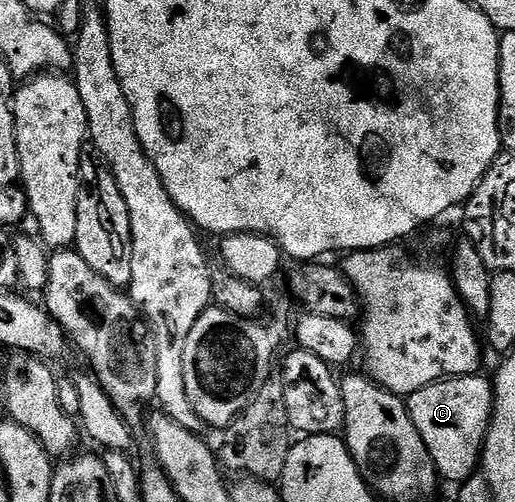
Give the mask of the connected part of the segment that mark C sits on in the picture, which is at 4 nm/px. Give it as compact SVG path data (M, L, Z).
M483 373L461 375L458 379L441 379L415 391L406 400L417 433L425 441L439 472L440 480L462 485L475 474L483 456L483 443L491 427L491 412L495 409L495 388Z

